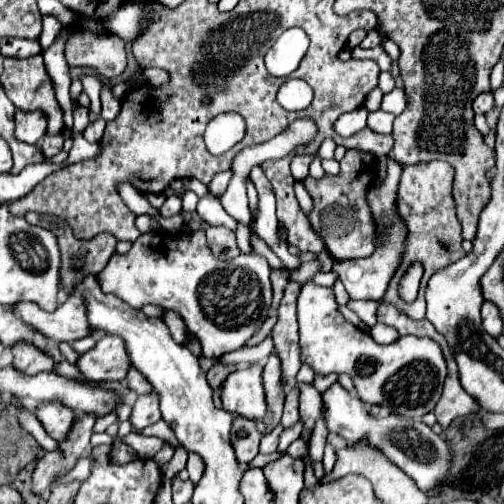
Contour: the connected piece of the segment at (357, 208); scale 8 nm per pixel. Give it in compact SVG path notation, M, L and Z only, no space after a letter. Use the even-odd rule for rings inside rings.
M347 150L343 160L341 160L341 172L339 176L329 176L325 174L323 178L303 178L299 180L305 190L309 192L313 200L313 210L309 214L309 222L317 234L321 234L321 240L325 242L327 252L331 258L343 262L343 260L353 260L353 258L363 258L373 254L373 216L369 210L369 204L365 200L367 186L372 184L376 175L376 163L374 156L360 150ZM343 196L343 202L341 202Z

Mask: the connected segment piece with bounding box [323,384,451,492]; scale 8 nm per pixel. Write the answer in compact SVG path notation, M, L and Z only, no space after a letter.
M341 384L331 386L323 394L323 402L327 406L327 428L329 432L335 432L343 436L349 444L357 444L363 438L369 446L379 448L397 468L401 468L415 484L429 492L433 486L437 486L449 472L449 444L443 436L435 434L427 424L423 424L419 418L401 418L397 414L389 414L387 418L375 418L365 410L365 404L351 392L347 392Z

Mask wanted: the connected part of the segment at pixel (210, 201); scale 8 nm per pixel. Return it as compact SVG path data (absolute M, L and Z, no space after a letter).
M203 196L199 198L199 204L197 204L197 212L201 218L205 218L209 224L219 224L219 226L227 226L227 212L223 210L223 206L215 200L215 198L209 198L209 196Z

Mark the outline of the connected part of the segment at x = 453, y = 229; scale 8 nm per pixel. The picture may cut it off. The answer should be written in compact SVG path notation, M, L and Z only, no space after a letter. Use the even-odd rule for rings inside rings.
M433 160L433 162L421 162L413 166L403 166L403 174L397 188L397 214L403 218L403 224L407 226L407 238L405 238L405 250L401 256L401 266L397 268L397 274L393 274L389 288L385 296L379 300L379 304L389 302L403 314L407 314L413 320L423 320L426 314L425 290L429 278L439 270L445 268L457 260L461 260L467 252L463 250L461 242L461 224L455 214L455 200L453 200L453 166L449 162ZM413 260L423 262L424 273L419 287L419 298L411 304L405 304L397 294L399 278L407 272Z

